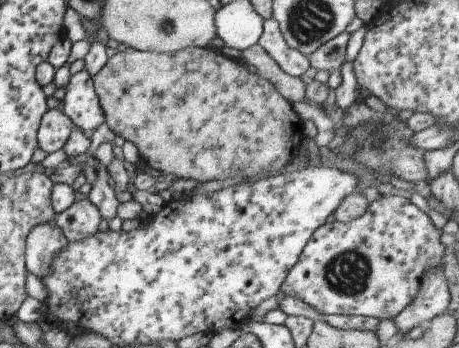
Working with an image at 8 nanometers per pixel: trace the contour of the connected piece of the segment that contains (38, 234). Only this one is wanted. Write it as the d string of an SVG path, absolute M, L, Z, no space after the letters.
M53 220L35 224L25 238L24 264L30 271L42 279L46 274L52 255L67 243L63 232Z

